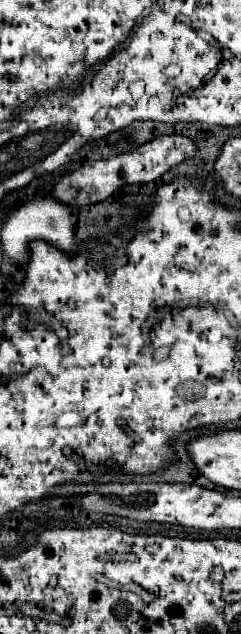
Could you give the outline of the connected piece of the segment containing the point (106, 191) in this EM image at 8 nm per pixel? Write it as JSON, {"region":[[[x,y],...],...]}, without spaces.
{"region":[[[159,136],[155,140],[149,140],[125,154],[113,156],[109,160],[101,160],[101,162],[93,162],[93,164],[85,164],[83,168],[75,170],[69,176],[63,176],[59,180],[59,184],[53,190],[53,196],[59,198],[61,202],[69,204],[69,206],[87,206],[87,204],[95,204],[101,202],[105,198],[109,198],[113,192],[117,192],[121,186],[127,184],[145,184],[151,180],[157,180],[159,176],[163,176],[167,170],[171,170],[173,166],[177,166],[179,162],[191,158],[195,154],[195,144],[185,138],[185,136]]]}

